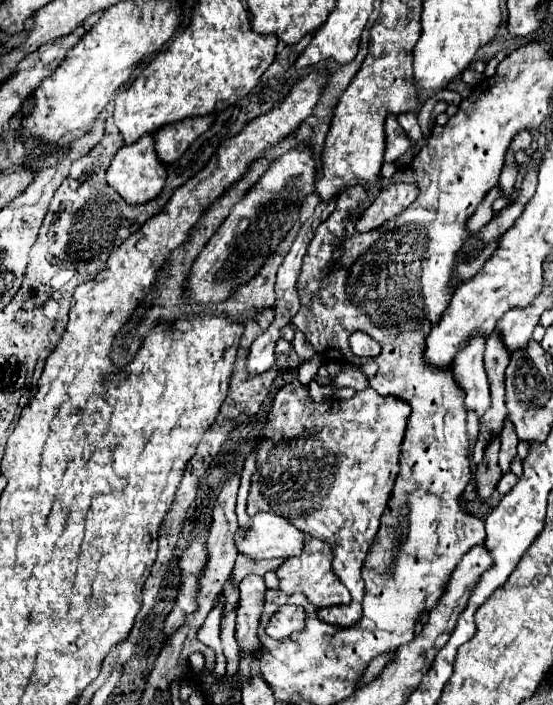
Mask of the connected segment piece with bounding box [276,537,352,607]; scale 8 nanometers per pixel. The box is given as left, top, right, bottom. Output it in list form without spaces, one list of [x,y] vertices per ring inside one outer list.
[[[308,537],[306,543],[304,543],[304,551],[296,557],[290,557],[286,559],[276,575],[280,579],[280,589],[286,593],[286,595],[292,595],[292,593],[306,593],[306,597],[310,599],[310,603],[314,607],[332,607],[332,605],[342,605],[342,603],[350,603],[352,597],[350,593],[346,593],[344,589],[344,583],[338,579],[338,575],[334,575],[332,571],[332,559],[334,559],[334,553],[332,553],[332,547],[330,543],[322,541],[322,539],[314,539],[314,537]]]

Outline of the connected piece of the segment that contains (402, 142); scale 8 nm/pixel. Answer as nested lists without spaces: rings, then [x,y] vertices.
[[[394,115],[386,117],[386,155],[384,161],[386,163],[394,163],[400,155],[404,155],[410,149],[410,141],[406,137],[406,133],[402,131],[402,127],[398,125]]]

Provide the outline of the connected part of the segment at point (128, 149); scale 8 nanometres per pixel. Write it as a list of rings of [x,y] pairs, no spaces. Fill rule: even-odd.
[[[142,135],[142,139],[138,139],[138,143],[132,145],[124,145],[112,159],[110,167],[108,167],[108,175],[106,181],[110,183],[110,187],[120,193],[126,203],[146,203],[150,199],[154,199],[166,181],[166,167],[162,167],[162,163],[158,163],[158,155],[154,155],[154,137],[152,135]]]

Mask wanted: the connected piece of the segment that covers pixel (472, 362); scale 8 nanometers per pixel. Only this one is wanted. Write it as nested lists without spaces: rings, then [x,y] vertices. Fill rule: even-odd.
[[[474,337],[468,347],[464,347],[454,363],[454,379],[460,385],[460,389],[464,391],[464,405],[466,411],[476,413],[478,417],[482,417],[488,409],[490,409],[490,391],[488,391],[488,379],[486,379],[486,371],[484,371],[484,337]]]

